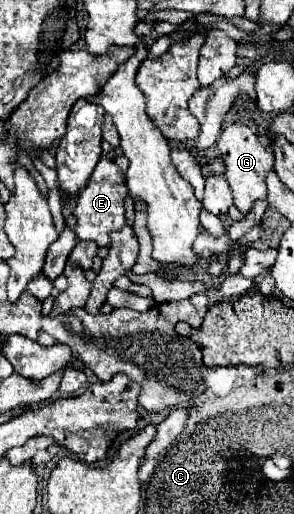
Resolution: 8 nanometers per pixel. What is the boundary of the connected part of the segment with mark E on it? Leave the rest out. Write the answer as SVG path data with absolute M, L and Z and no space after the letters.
M102 157L86 185L86 189L78 195L78 205L74 209L74 215L78 219L76 225L76 235L80 241L92 239L96 241L100 247L108 247L110 237L108 233L112 231L120 231L120 227L124 227L126 217L124 217L124 199L128 195L128 189L124 185L124 175L120 171L120 167L112 161Z

